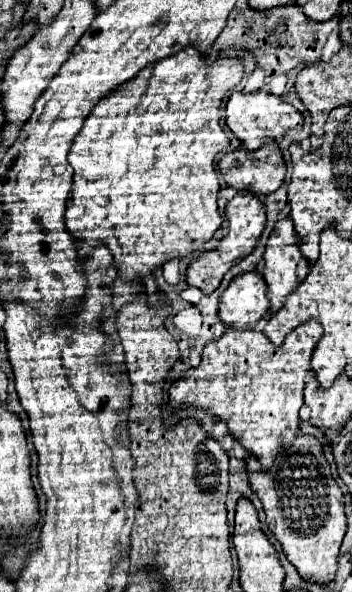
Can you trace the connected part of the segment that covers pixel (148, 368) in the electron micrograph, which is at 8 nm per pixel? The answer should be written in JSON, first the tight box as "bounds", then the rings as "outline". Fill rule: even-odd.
{"bounds":[116,292,176,384],"outline":[[[140,292],[134,296],[132,302],[124,304],[116,312],[116,330],[124,346],[124,356],[126,356],[126,368],[130,374],[132,384],[154,384],[154,382],[164,382],[168,378],[168,370],[176,362],[176,340],[170,336],[170,332],[164,328],[164,322],[170,314],[170,300],[164,292],[156,292],[158,302],[152,304],[150,296],[146,292]]]}

